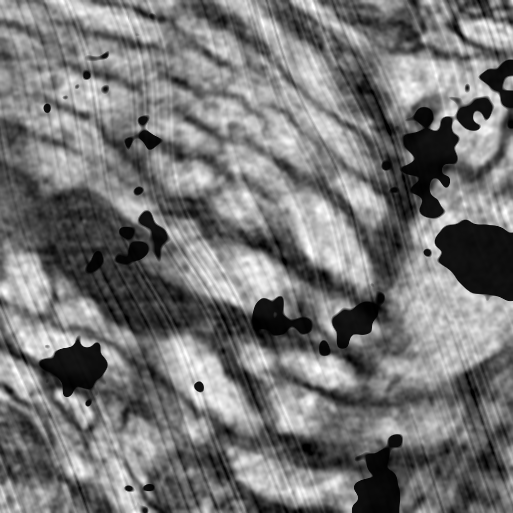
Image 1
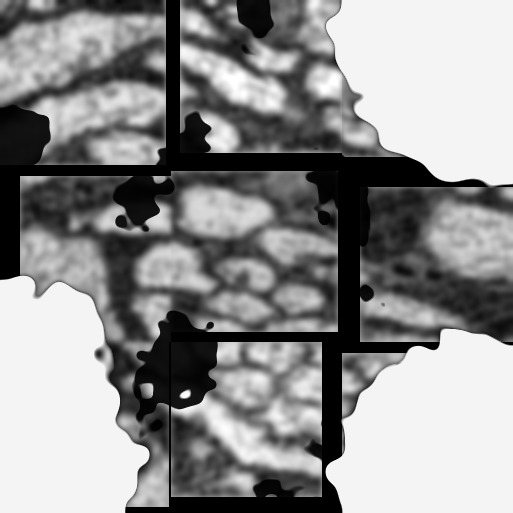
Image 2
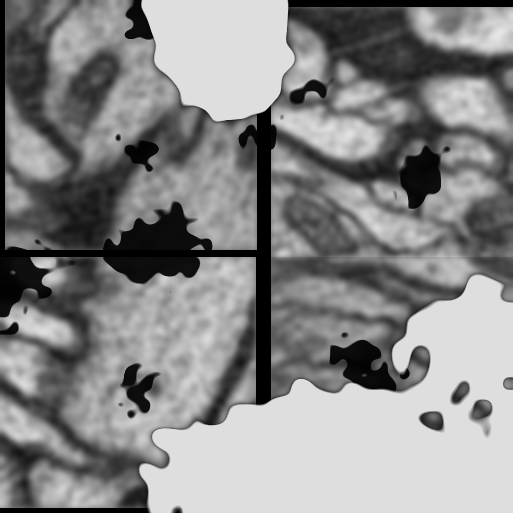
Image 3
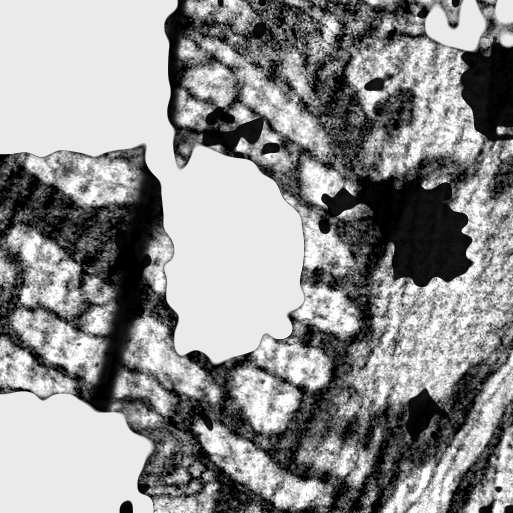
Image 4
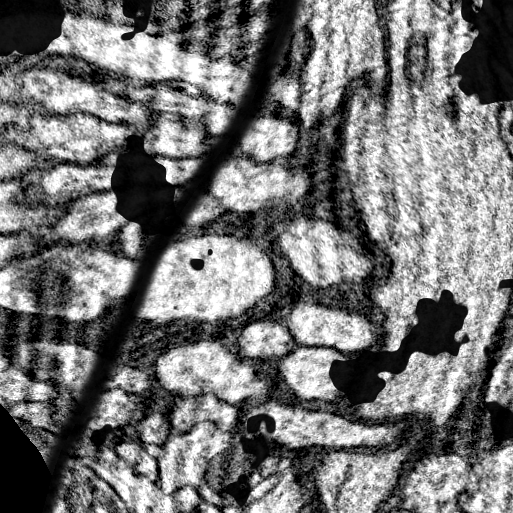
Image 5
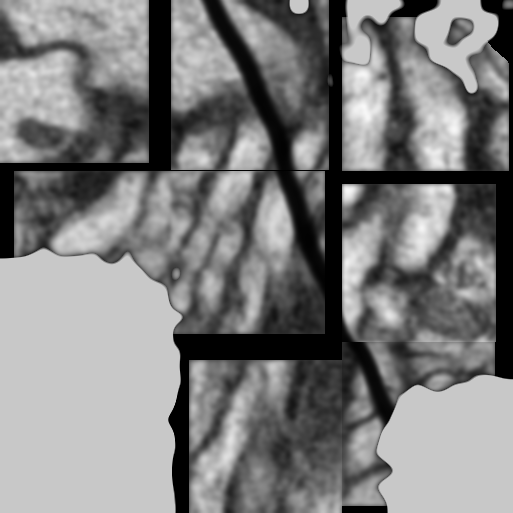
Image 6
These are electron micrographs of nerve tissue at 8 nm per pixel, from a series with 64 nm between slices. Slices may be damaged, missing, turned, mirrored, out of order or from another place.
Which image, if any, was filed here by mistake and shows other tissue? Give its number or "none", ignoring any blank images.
none

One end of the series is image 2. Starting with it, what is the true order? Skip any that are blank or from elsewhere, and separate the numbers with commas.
2, 6, 1, 4, 5, 3

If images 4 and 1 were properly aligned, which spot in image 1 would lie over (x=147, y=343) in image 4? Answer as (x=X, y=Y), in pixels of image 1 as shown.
(x=185, y=357)

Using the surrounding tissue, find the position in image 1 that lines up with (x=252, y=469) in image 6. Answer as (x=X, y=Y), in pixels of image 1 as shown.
(x=76, y=166)

